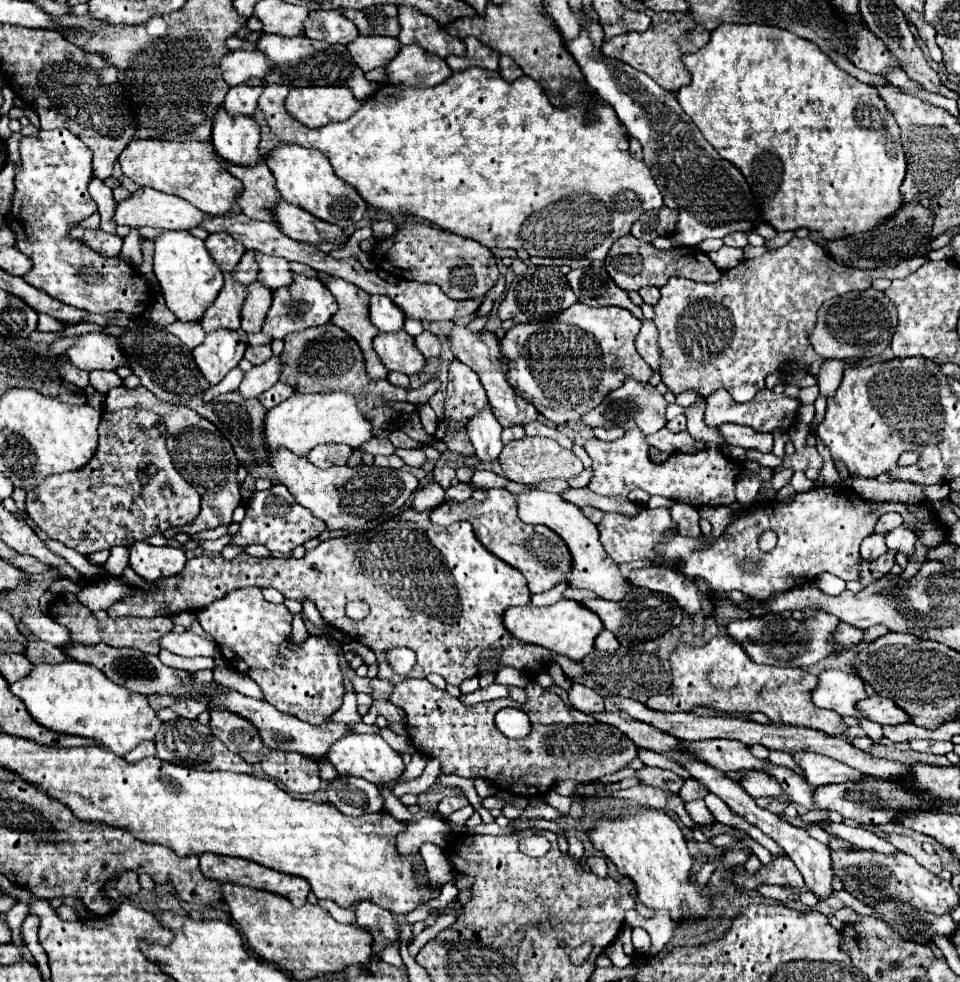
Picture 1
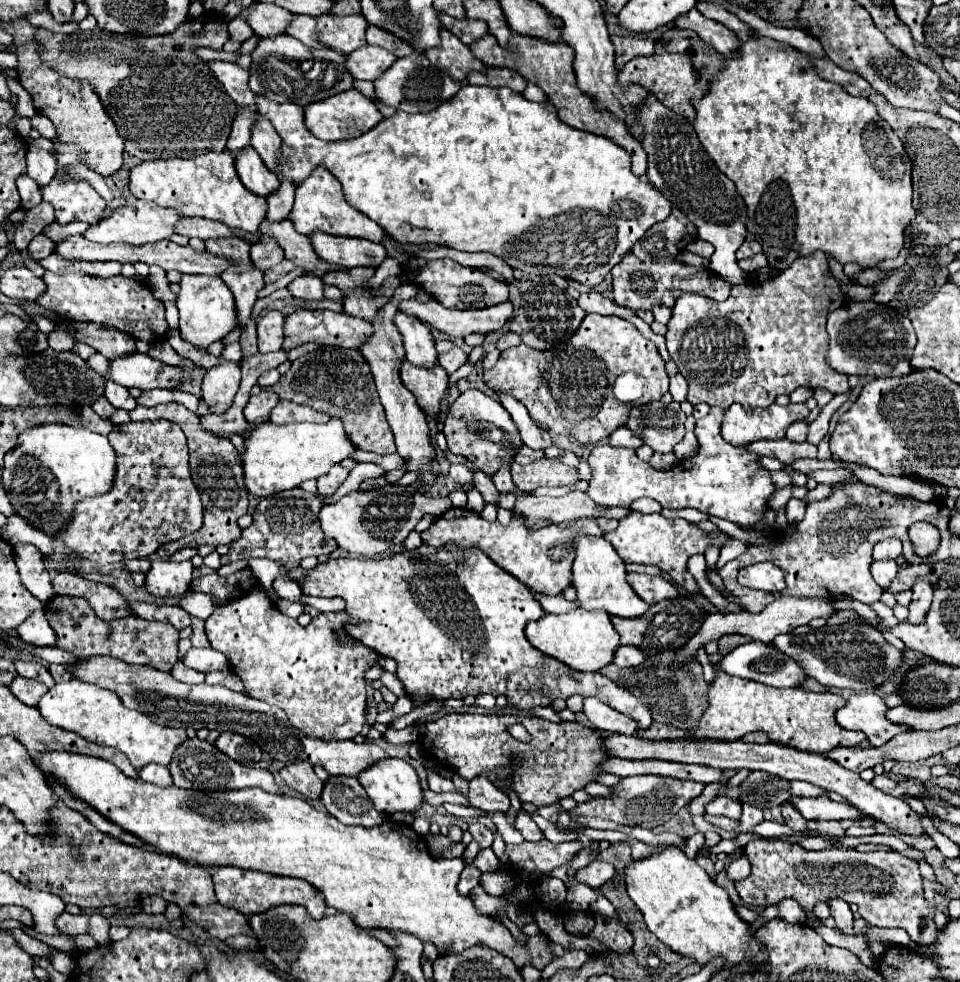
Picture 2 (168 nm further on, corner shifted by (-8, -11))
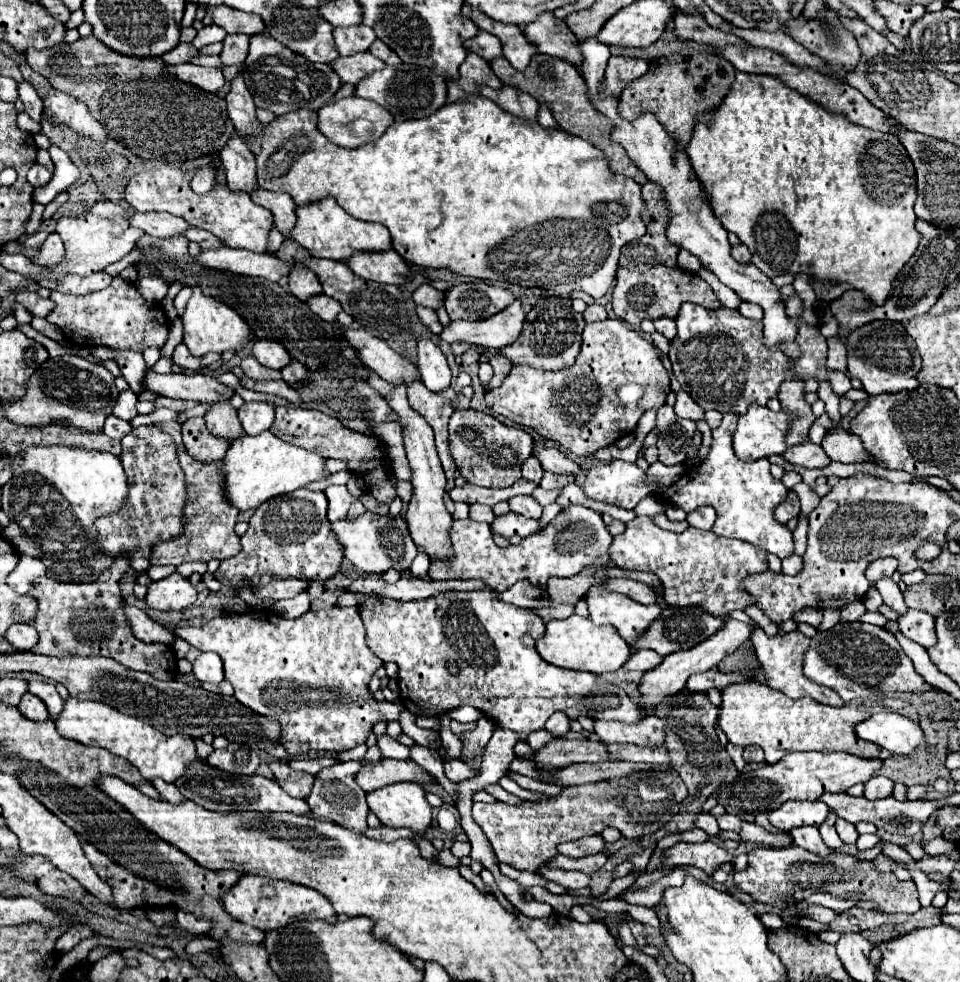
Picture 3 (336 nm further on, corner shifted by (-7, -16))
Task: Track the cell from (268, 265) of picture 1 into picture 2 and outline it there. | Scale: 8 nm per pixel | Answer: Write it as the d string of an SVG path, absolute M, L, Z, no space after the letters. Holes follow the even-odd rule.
M298 275L286 289L294 295L294 297L300 297L300 299L310 299L310 301L320 301L324 295L322 295L322 279L316 277L316 275Z

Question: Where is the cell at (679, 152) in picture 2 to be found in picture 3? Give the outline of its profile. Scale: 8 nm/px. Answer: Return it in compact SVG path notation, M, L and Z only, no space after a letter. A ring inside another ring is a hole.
M741 302L737 310L739 310L743 316L747 316L747 318L753 318L753 320L761 320L761 318L763 318L763 308L761 308L761 306L757 306L757 304Z

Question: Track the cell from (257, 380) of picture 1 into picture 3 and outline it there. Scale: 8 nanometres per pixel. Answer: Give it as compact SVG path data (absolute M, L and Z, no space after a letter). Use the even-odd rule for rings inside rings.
M245 402L237 414L244 431L251 436L269 430L275 416L269 402Z

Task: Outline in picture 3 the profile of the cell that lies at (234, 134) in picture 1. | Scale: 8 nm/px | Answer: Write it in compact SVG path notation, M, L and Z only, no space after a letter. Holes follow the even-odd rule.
M259 188L251 194L251 200L271 210L271 214L275 216L275 228L279 228L279 232L283 232L283 236L291 240L291 228L295 228L295 222L297 222L297 216L295 216L297 206L293 204L293 198L283 192L269 192Z

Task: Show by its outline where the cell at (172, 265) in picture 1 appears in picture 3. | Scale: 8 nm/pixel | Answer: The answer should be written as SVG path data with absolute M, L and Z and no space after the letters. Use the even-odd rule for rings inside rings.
M193 288L193 296L185 308L183 318L183 326L185 326L185 336L183 336L183 344L189 348L189 352L193 356L205 356L207 352L225 352L225 350L233 350L239 352L243 350L245 344L249 344L253 340L249 326L245 324L243 318L237 316L237 312L233 308L227 308L225 304L221 304L217 298L209 298L201 292L201 288Z

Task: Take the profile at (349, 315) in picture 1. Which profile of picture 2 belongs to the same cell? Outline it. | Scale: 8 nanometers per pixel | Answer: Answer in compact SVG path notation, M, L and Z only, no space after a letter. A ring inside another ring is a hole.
M407 283L401 284L394 292L392 301L388 305L384 305L376 317L370 321L372 327L374 327L374 335L370 335L360 351L364 355L364 359L368 361L370 369L372 369L372 375L374 375L374 383L376 383L376 389L378 389L378 395L380 395L380 403L384 405L384 411L386 411L386 419L392 427L392 433L394 433L394 439L396 439L396 447L398 447L398 455L404 457L408 463L406 463L406 469L418 469L422 467L422 481L424 485L432 485L436 481L436 475L430 473L430 459L436 455L434 453L434 447L430 443L430 437L428 437L428 423L426 423L426 415L424 411L420 411L414 395L402 385L400 381L400 363L404 361L404 347L402 347L402 335L398 333L398 329L392 325L392 317L394 313L398 311L398 303L403 300L409 300L415 298L418 292L418 287L414 284Z

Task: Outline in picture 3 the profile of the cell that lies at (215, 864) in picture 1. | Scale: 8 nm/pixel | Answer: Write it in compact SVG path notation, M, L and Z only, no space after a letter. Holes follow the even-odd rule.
M249 874L241 876L241 880L223 896L223 906L235 920L261 928L263 932L283 928L293 920L325 920L329 924L337 922L337 912L333 910L331 902L317 890L293 882L269 880L261 876L249 876Z

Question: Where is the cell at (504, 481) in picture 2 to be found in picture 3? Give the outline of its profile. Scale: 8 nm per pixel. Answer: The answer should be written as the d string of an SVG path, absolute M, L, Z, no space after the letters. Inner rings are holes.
M515 496L509 500L509 504L515 514L521 514L521 516L527 516L533 520L541 518L541 506L531 496Z

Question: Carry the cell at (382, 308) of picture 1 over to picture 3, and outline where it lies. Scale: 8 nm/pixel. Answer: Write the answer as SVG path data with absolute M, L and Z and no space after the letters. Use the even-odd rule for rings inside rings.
M421 340L417 346L417 354L419 354L417 368L419 368L423 384L431 392L443 392L445 388L449 388L453 376L439 346L433 344L431 340Z

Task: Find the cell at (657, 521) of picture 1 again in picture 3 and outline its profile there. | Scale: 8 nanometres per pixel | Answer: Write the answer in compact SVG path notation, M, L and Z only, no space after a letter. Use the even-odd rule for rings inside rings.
M637 516L627 522L627 530L615 536L609 548L611 560L619 568L653 572L663 584L663 600L667 606L695 606L713 616L727 616L733 610L745 610L755 604L749 592L741 588L741 582L749 574L769 570L767 552L747 544L743 540L719 538L713 532L691 528L675 534L661 530L649 516Z

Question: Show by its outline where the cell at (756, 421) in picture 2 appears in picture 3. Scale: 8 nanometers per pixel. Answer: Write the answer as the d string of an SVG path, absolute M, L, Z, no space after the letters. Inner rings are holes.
M753 404L745 416L739 416L737 432L733 436L733 448L737 458L753 462L769 458L771 454L783 454L785 434L791 416L783 412L771 412L767 406Z

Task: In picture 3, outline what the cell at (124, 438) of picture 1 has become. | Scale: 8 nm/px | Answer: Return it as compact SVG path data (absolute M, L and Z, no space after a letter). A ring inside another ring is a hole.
M139 426L123 440L121 464L129 476L127 504L109 516L95 522L103 554L115 558L119 554L131 554L131 568L137 572L149 570L151 548L159 542L171 540L183 532L183 506L187 502L187 486L183 470L177 462L173 438L157 426Z

